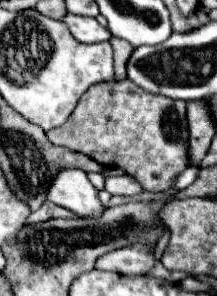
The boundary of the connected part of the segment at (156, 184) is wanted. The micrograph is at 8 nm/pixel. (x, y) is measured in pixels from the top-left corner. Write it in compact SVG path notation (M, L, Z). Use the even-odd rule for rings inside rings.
M128 78L122 82L100 82L90 86L68 120L46 132L56 146L82 152L108 168L122 168L148 192L174 186L178 174L190 164L190 134L184 100L152 96L136 88Z

